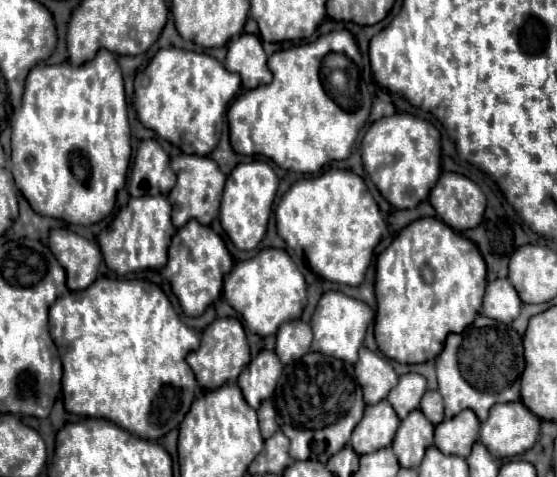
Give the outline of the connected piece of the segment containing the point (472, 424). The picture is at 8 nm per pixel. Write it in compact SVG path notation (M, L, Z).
M463 410L457 418L443 420L435 426L435 446L443 454L453 454L467 458L469 450L477 442L479 436L479 420L473 410Z

